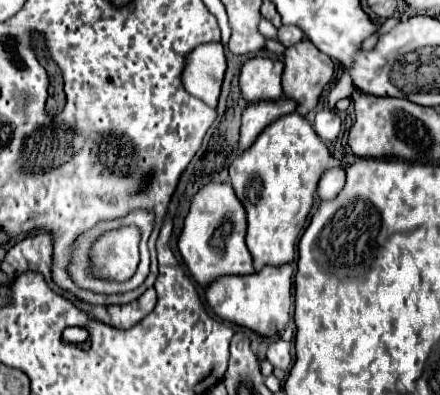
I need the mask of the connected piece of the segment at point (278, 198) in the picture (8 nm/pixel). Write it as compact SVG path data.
M297 111L267 125L253 145L233 161L229 167L229 181L247 211L247 247L253 255L255 271L265 265L293 261L295 245L311 211L319 177L331 167L346 169L347 164L329 153L311 123Z

